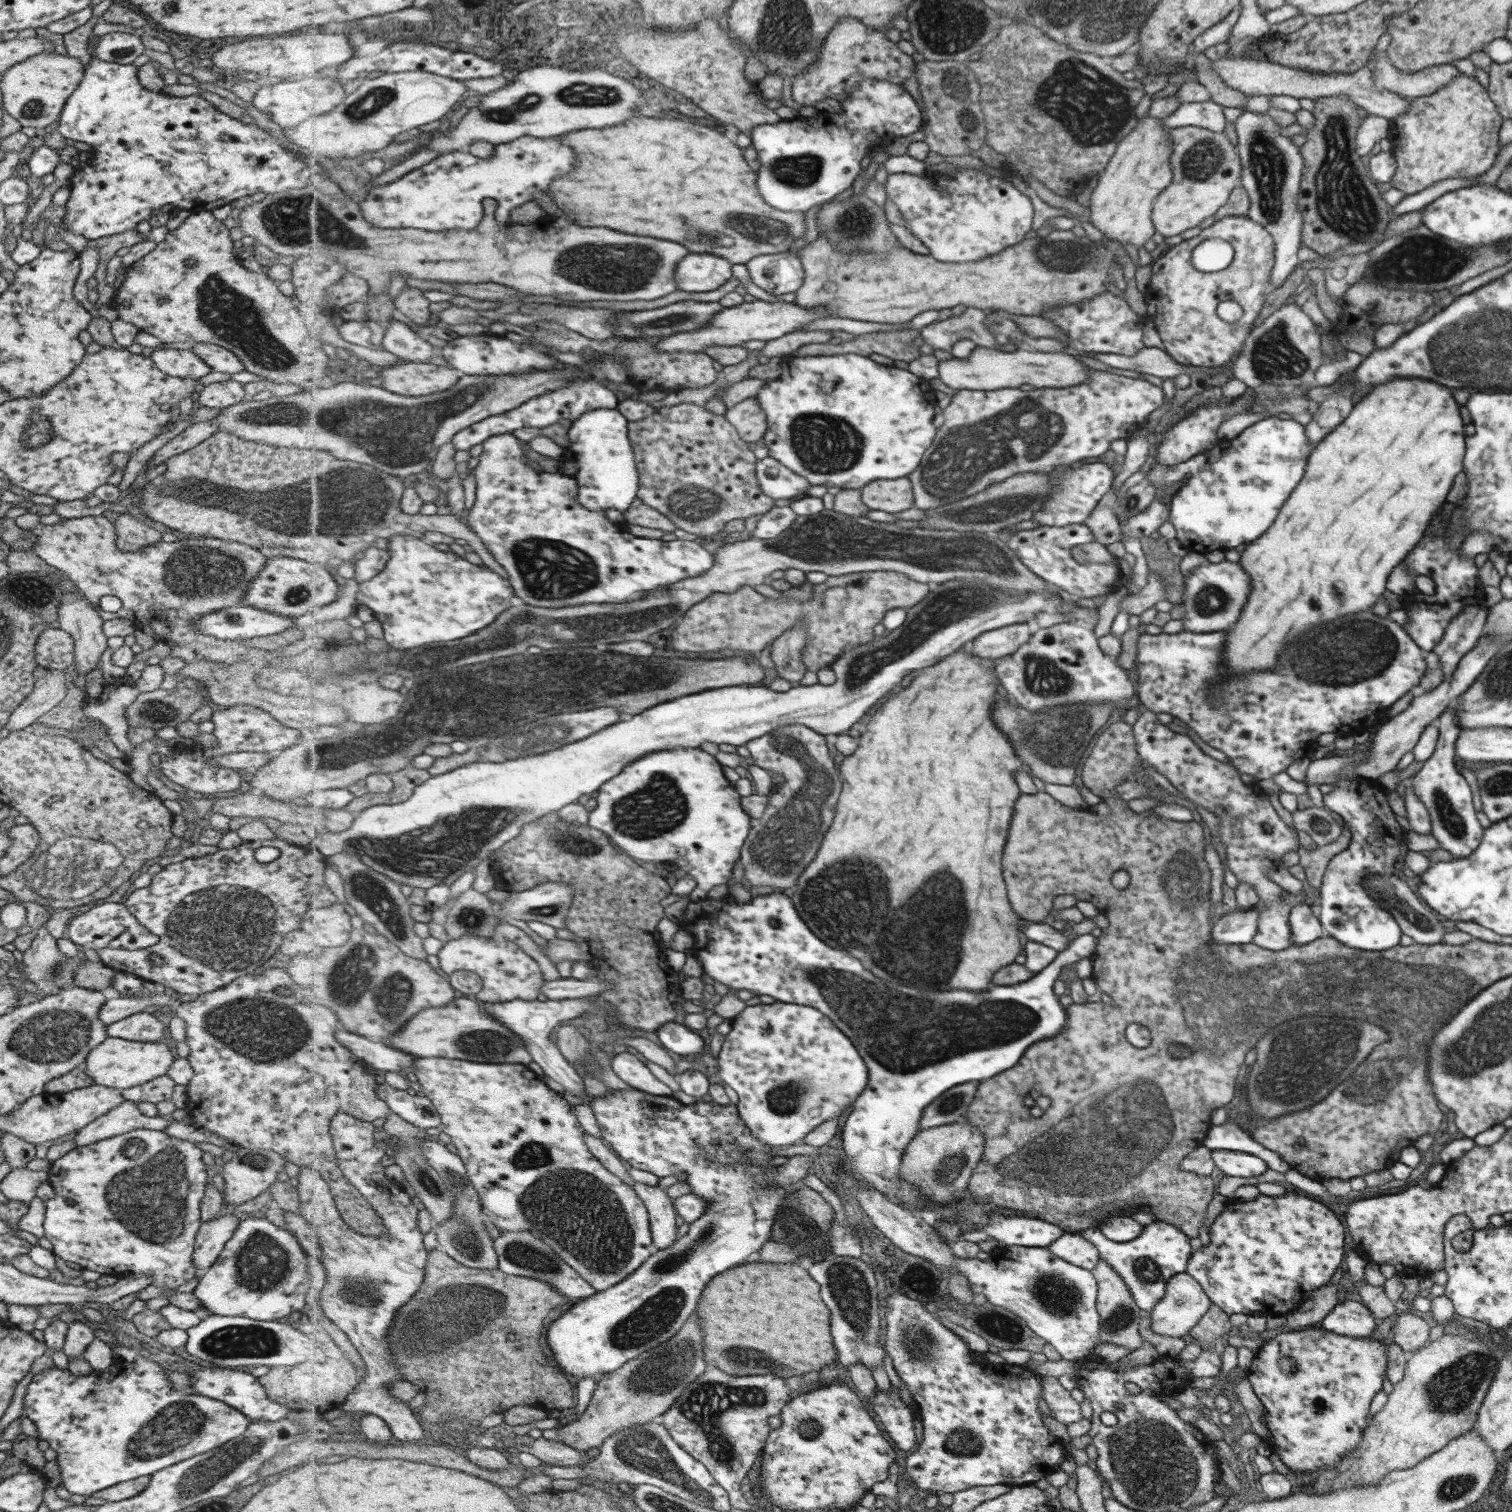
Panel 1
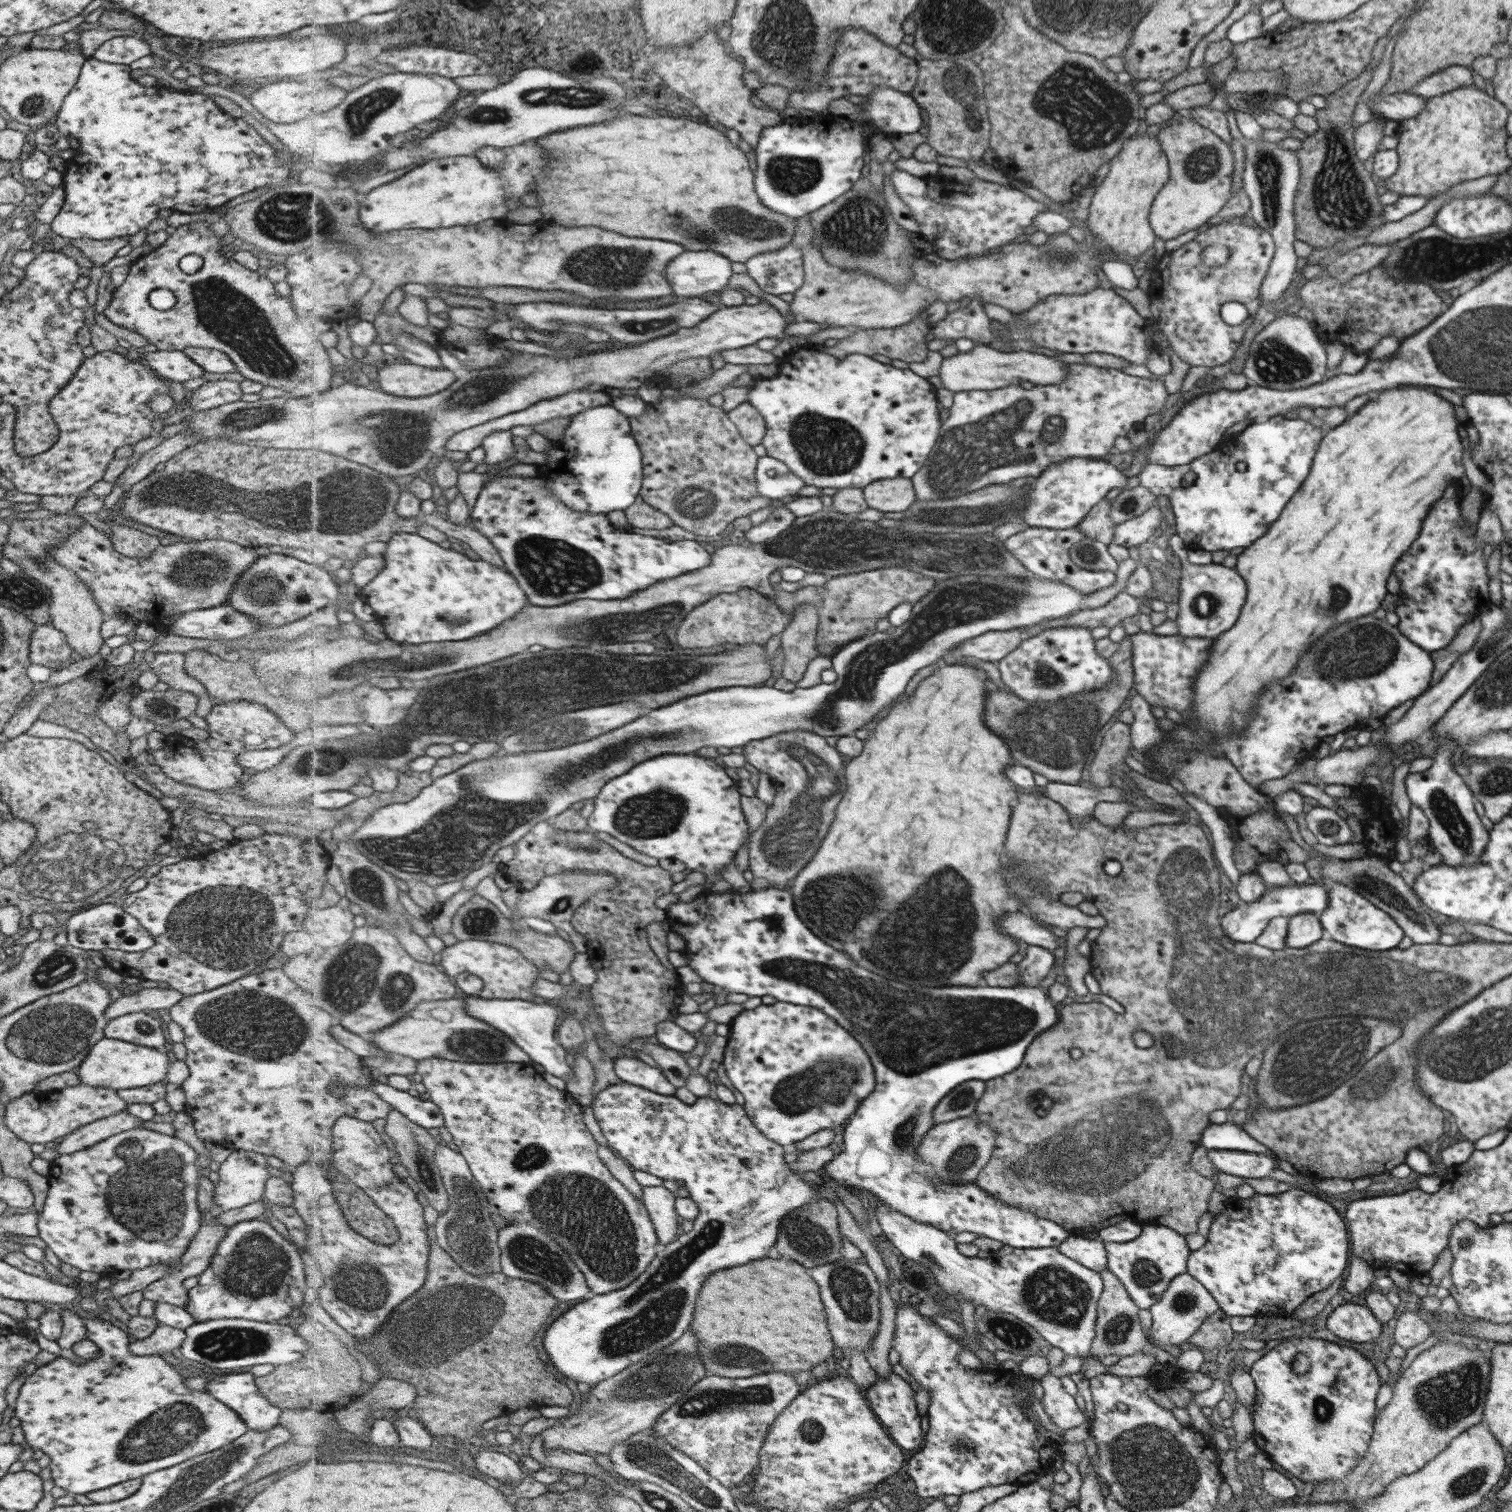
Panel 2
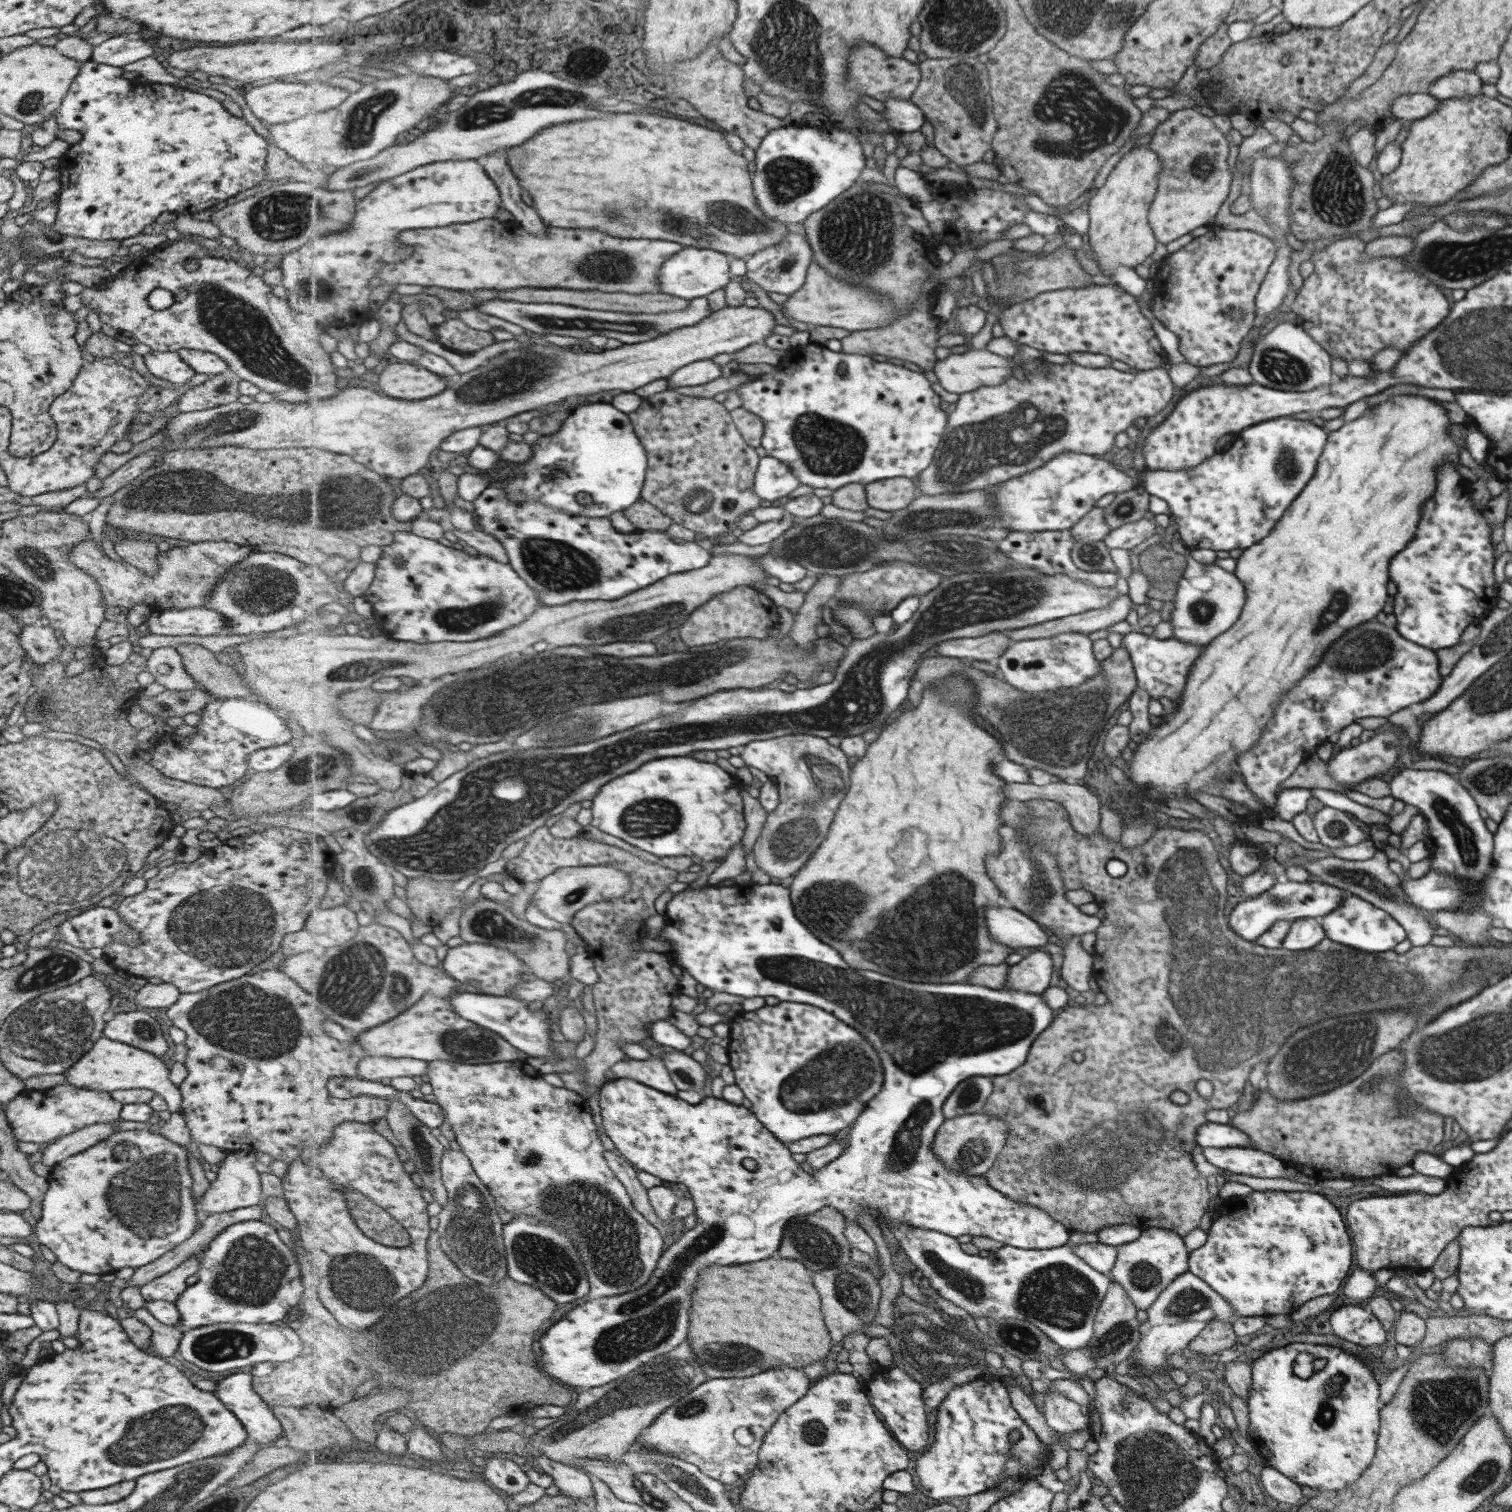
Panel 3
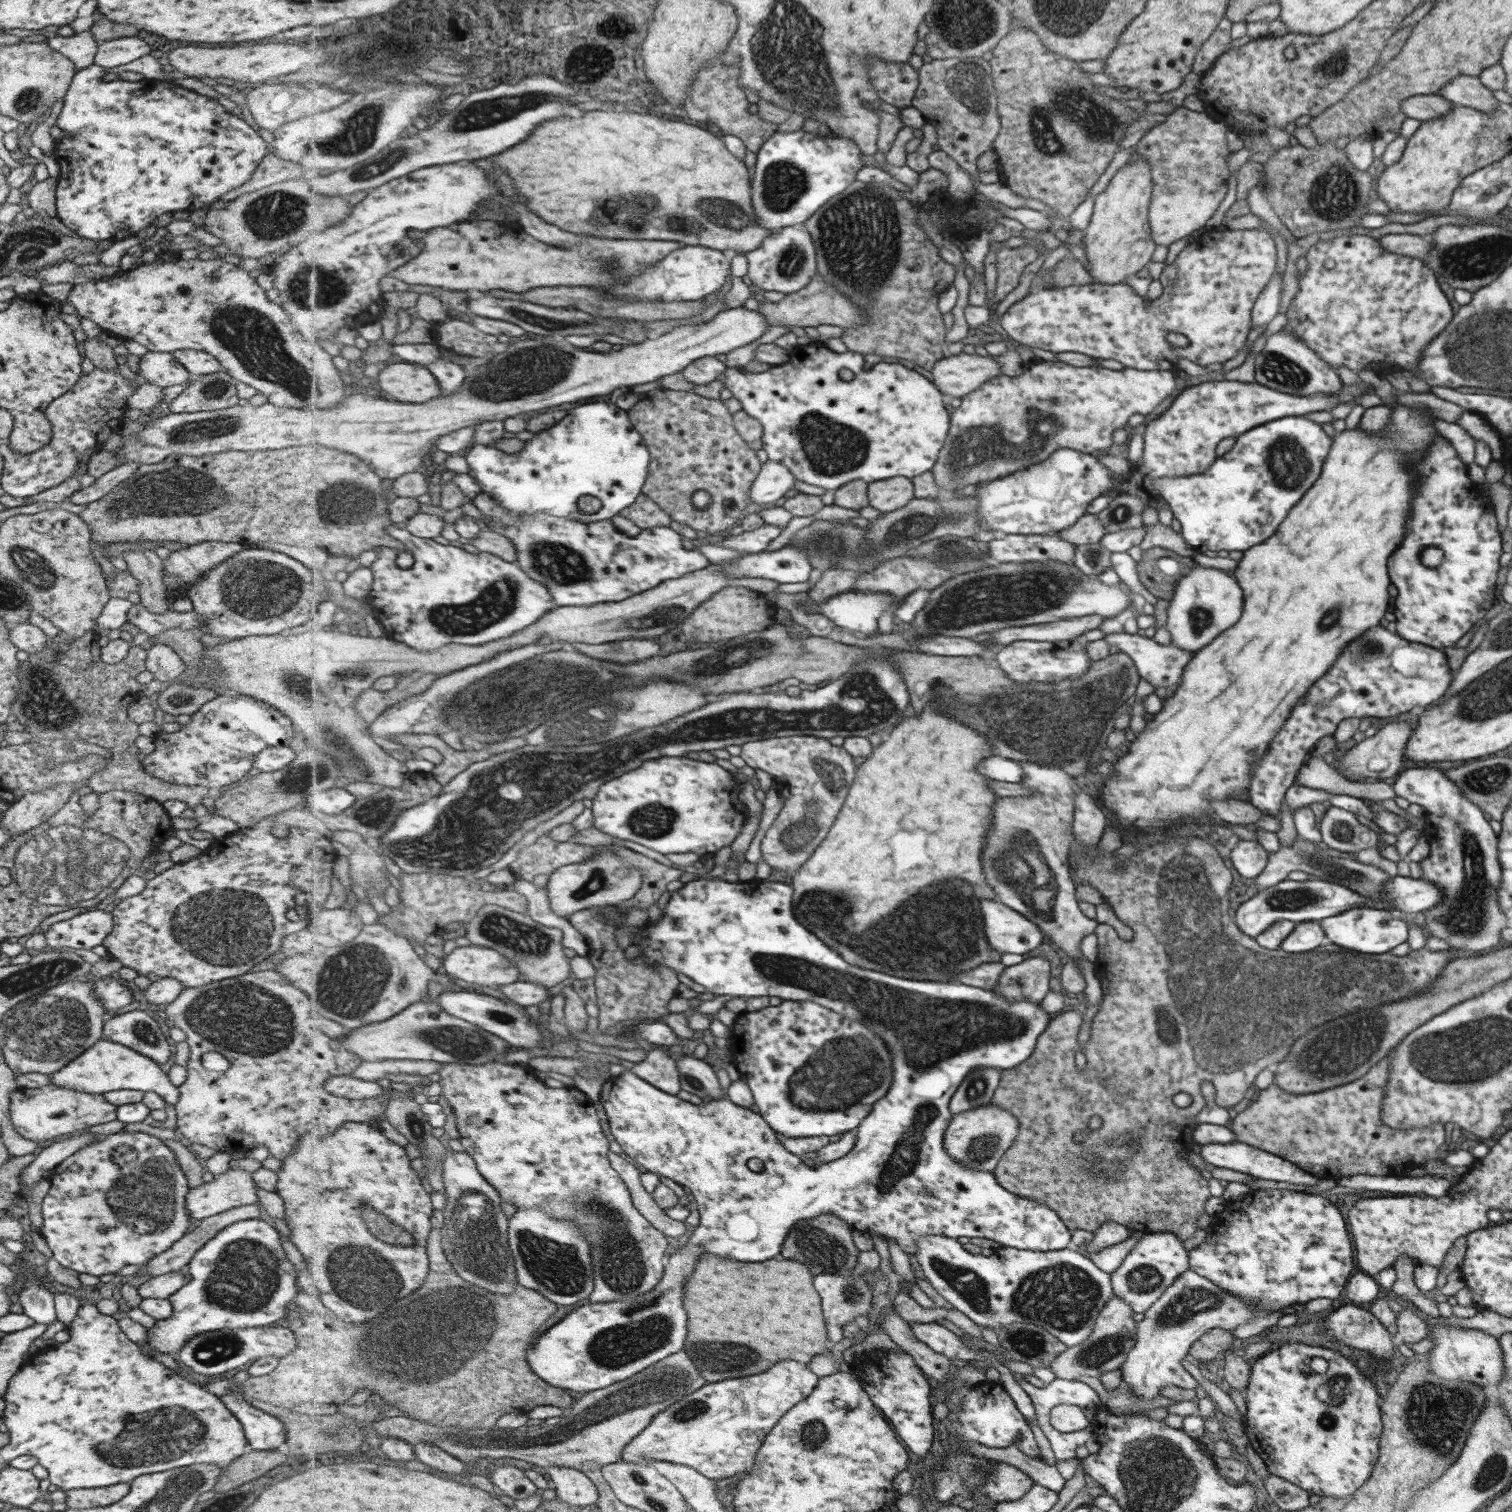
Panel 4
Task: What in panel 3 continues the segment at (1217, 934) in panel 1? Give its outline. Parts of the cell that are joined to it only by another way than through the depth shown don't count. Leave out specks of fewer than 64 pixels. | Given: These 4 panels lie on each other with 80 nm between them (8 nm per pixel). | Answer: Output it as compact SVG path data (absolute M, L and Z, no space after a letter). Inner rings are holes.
M1283 879L1258 896L1238 903L1230 913L1230 928L1247 941L1255 941L1276 922L1306 917L1324 918L1341 907L1346 891L1325 882L1298 882Z

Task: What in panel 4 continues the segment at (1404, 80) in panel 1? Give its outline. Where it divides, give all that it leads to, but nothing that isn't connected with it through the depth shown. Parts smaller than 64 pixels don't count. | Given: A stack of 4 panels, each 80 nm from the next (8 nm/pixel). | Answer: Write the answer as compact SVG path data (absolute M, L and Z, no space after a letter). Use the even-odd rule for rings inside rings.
M1458 76L1438 90L1437 95L1453 102L1454 105L1476 108L1480 112L1491 112L1501 103L1492 96L1492 91L1483 86L1476 76Z

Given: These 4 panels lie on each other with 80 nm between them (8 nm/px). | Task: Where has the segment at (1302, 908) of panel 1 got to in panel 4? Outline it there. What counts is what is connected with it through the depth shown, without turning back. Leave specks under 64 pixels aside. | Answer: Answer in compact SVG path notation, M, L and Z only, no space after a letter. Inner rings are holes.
M1305 921L1296 926L1281 944L1282 950L1294 953L1308 952L1325 943L1325 932L1318 921Z

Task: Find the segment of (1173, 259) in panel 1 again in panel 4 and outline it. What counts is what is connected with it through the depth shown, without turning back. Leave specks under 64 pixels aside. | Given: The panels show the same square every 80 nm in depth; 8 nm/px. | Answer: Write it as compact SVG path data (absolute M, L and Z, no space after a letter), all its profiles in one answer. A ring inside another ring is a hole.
M1214 227L1202 231L1201 235L1190 242L1174 260L1171 265L1166 265L1159 277L1163 285L1163 293L1159 298L1151 301L1144 300L1129 284L1100 284L1094 282L1087 285L1067 286L1066 288L1048 288L1030 292L1024 299L1014 303L1006 313L1002 316L1000 324L1006 330L1006 334L1010 339L1019 342L1021 345L1031 346L1034 348L1042 348L1042 350L1050 350L1050 352L1080 352L1080 354L1087 354L1094 358L1102 358L1104 360L1118 360L1125 367L1146 369L1146 370L1168 370L1177 369L1177 362L1179 358L1186 358L1195 362L1200 366L1208 366L1214 362L1226 362L1230 358L1236 356L1236 352L1242 348L1242 344L1248 338L1248 330L1250 330L1250 312L1253 312L1252 306L1255 306L1254 300L1259 298L1262 291L1265 290L1267 284L1273 278L1274 268L1276 268L1276 244L1270 238L1270 234L1266 229L1245 229L1245 230L1231 230L1228 228ZM1168 333L1182 334L1189 340L1189 345L1186 347L1176 347L1166 340Z

